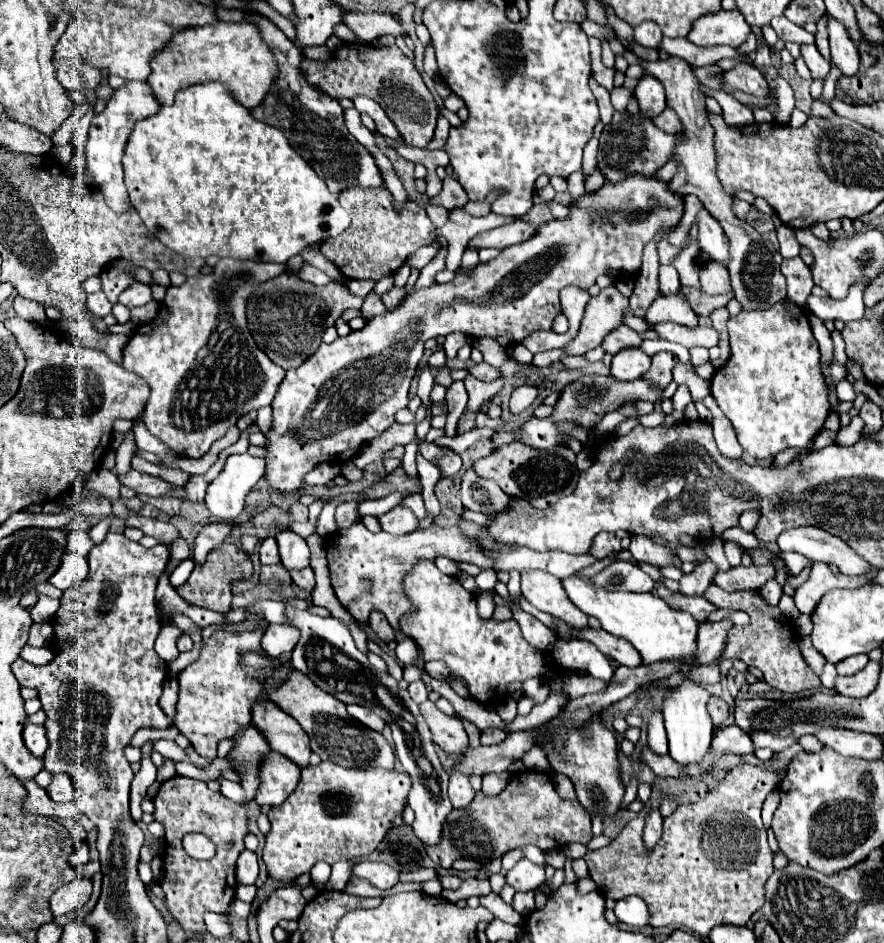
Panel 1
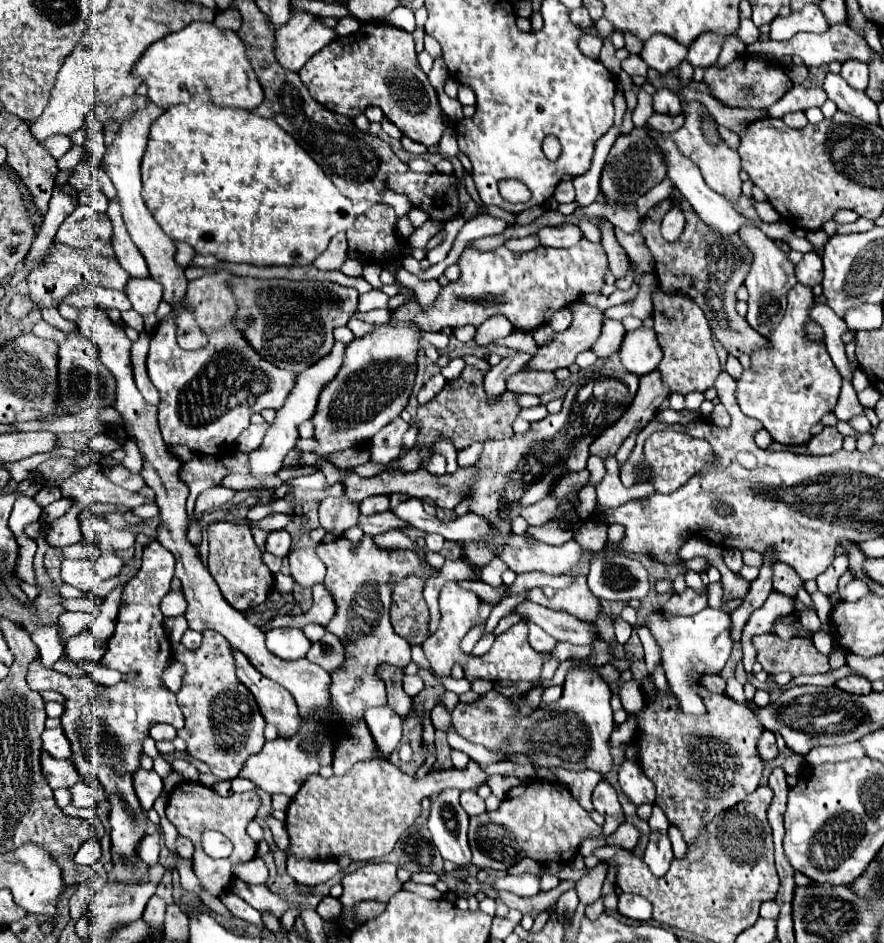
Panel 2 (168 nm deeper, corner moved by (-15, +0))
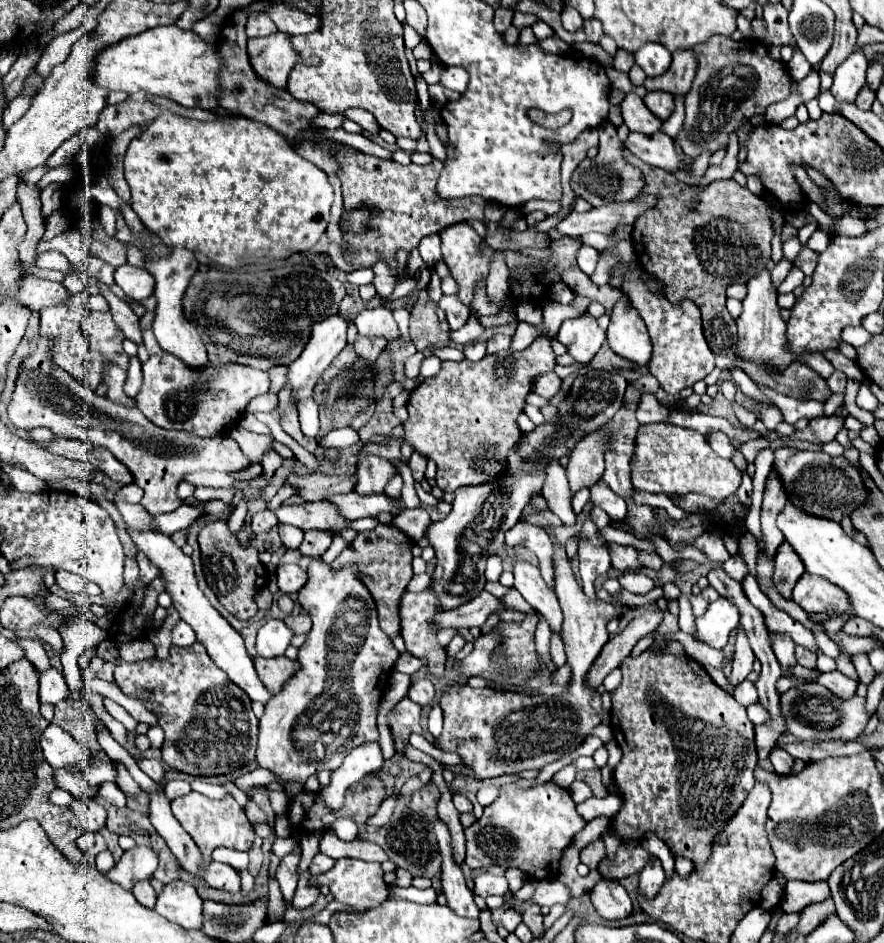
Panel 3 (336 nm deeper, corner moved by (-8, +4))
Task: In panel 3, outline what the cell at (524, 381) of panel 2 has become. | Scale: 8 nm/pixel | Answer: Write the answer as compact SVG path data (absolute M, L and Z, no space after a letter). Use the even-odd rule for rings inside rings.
M552 371L552 373L546 373L546 375L540 375L536 381L534 381L534 387L532 391L546 397L546 399L552 399L562 387L562 379Z

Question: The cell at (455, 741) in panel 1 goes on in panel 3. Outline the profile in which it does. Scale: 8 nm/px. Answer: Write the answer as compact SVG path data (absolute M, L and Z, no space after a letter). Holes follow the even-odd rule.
M418 679L418 681L412 681L410 683L410 689L408 689L408 697L414 701L414 703L420 703L420 705L428 705L434 697L434 687L428 679Z

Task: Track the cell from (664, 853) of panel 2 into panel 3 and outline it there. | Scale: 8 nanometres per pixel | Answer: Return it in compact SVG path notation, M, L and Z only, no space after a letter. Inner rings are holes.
M652 857L648 861L648 865L644 867L644 871L640 873L640 885L638 885L638 889L640 889L640 893L644 897L652 899L660 891L660 887L664 885L664 881L666 881L666 877L664 877L662 863Z

